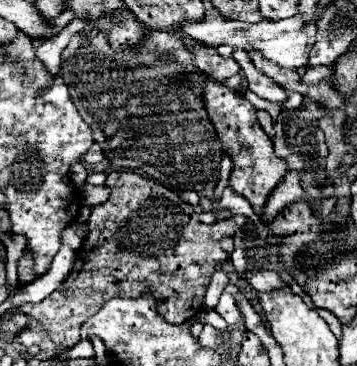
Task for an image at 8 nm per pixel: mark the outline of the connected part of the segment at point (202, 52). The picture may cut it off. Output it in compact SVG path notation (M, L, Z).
M197 44L197 48L193 48L193 60L201 72L209 74L217 82L223 82L227 76L239 72L233 58L223 58L215 52L215 48L205 48L205 44Z

